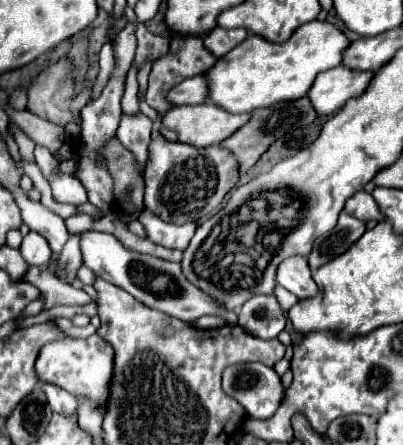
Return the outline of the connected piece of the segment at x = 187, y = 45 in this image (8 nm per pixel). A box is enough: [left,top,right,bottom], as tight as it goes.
[147,37,215,115]

